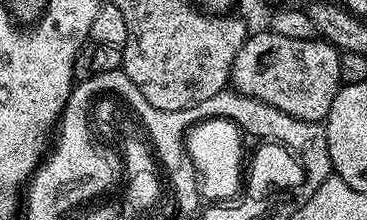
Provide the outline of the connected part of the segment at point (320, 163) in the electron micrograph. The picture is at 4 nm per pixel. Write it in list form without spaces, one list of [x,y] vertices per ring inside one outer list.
[[[223,91],[212,95],[212,99],[204,99],[204,103],[196,103],[190,110],[192,111],[192,117],[198,117],[199,119],[202,119],[202,113],[230,113],[230,117],[238,117],[238,121],[242,121],[243,124],[252,123],[264,131],[269,131],[269,133],[285,135],[289,144],[299,146],[300,155],[306,161],[307,178],[302,192],[306,198],[311,197],[316,191],[316,187],[320,187],[320,183],[324,183],[324,179],[332,176],[325,124],[296,119],[292,115],[285,113],[284,110],[278,109],[274,105],[269,105],[267,101],[260,101],[256,97],[237,91]]]

